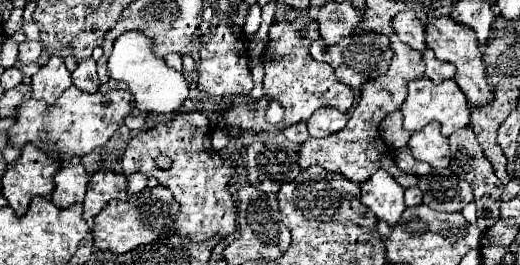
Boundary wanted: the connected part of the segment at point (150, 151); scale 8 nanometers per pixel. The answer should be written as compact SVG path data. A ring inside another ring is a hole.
M177 112L170 123L159 123L154 129L138 133L124 151L124 175L148 173L156 177L160 185L170 189L174 201L178 203L174 229L182 235L194 237L194 241L218 233L228 237L236 229L236 207L228 191L228 183L236 173L236 167L212 149L211 133L210 122L205 114ZM158 155L172 157L174 163L168 171L160 171L154 167L154 159Z

